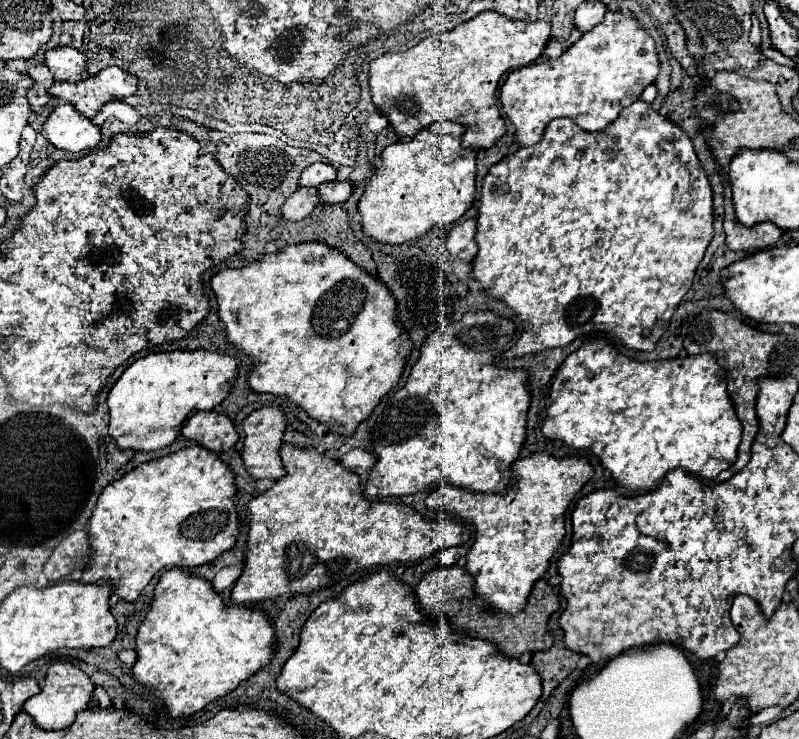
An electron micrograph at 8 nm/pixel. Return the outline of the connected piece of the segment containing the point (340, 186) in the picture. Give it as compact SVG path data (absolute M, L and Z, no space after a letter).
M335 180L335 182L323 182L321 188L319 188L319 196L321 196L321 202L345 202L353 192L353 184L349 180Z

